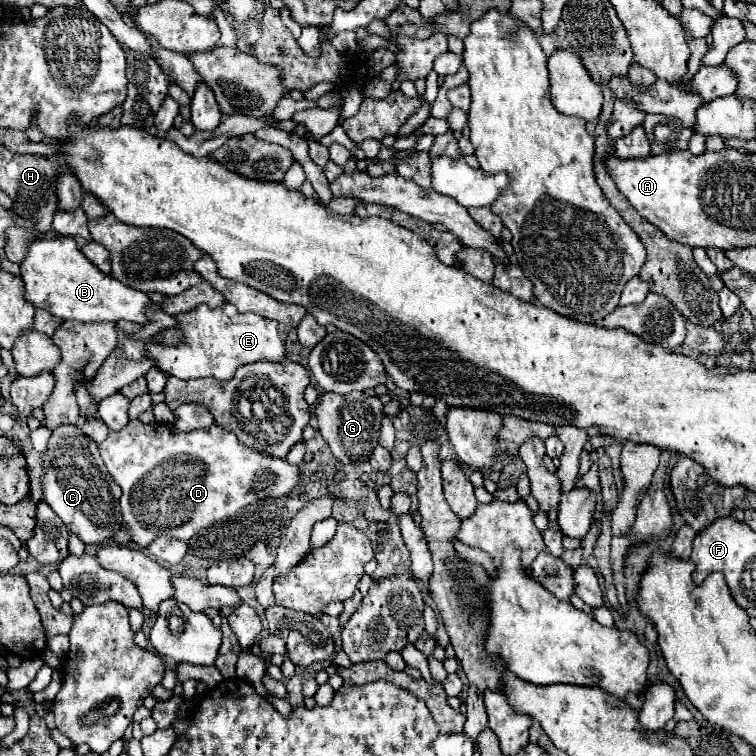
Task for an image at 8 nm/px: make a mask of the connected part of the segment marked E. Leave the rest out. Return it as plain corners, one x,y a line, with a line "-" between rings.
222,304
220,308
198,306
192,312
178,314
178,328
182,328
186,342
182,346
162,346
148,344
148,356
156,360
156,366
176,378
204,378
212,376
218,380
230,380
238,366
250,362
282,362
286,360
286,344
280,336
276,322
258,316
242,314
232,304

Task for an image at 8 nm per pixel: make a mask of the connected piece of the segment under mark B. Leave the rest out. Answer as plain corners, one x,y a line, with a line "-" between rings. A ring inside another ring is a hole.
56,238
56,240
34,240
28,246
26,258
20,262
20,272
24,280
26,294
24,298
36,308
48,310
60,320
78,320
78,322
118,322
130,320
146,324
146,310
152,300
140,292
116,282
110,274
96,270
76,248
74,238

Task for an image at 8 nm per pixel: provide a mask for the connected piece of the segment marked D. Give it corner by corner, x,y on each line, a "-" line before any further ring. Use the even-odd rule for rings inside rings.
130,420
124,430
110,432
98,448
108,472
122,488
122,530
126,530
130,538
142,548
146,548
160,534
188,542
200,530
228,522
248,506
254,506
258,492
276,498
300,486
304,478
300,466
290,464
286,458
272,458
270,454
248,450
248,446
242,446
242,442
232,432
216,424
208,430
182,432
172,424
144,424
140,420

